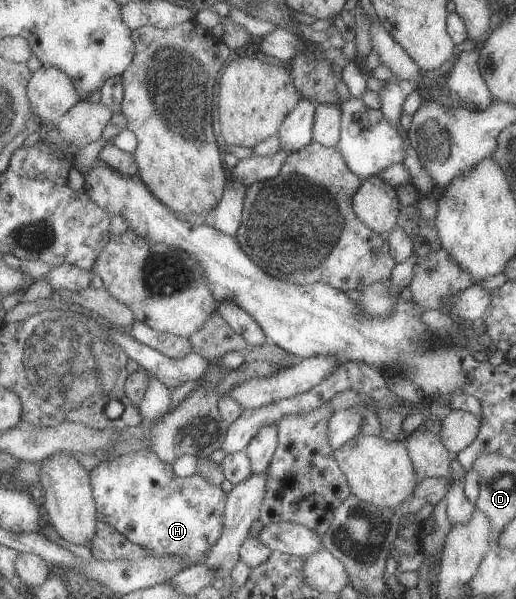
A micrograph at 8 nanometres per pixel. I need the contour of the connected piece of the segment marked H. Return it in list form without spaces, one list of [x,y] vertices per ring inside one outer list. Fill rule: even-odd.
[[[144,449],[112,456],[90,472],[99,521],[109,523],[132,543],[145,547],[150,557],[184,556],[197,563],[204,554],[211,551],[225,531],[229,493],[208,483],[200,473],[190,477],[178,477],[172,469],[172,464],[162,461],[156,451]]]

